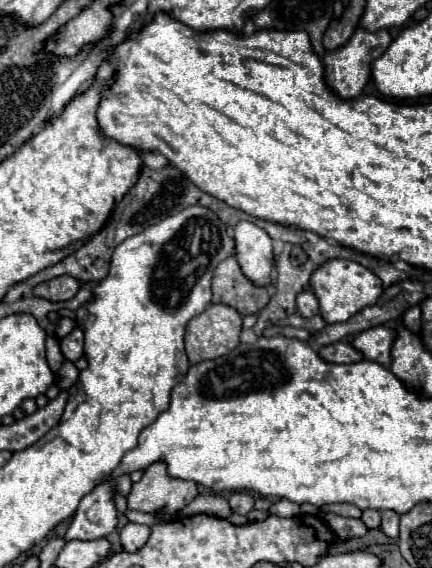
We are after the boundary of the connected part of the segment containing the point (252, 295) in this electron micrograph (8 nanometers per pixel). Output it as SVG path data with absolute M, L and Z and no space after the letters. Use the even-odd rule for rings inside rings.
M228 257L214 271L214 277L212 277L212 301L214 303L230 305L230 307L238 309L242 315L250 315L250 313L258 313L258 311L264 309L264 305L270 301L270 291L268 291L268 287L256 287L256 285L252 285L242 275L238 261L234 257Z

